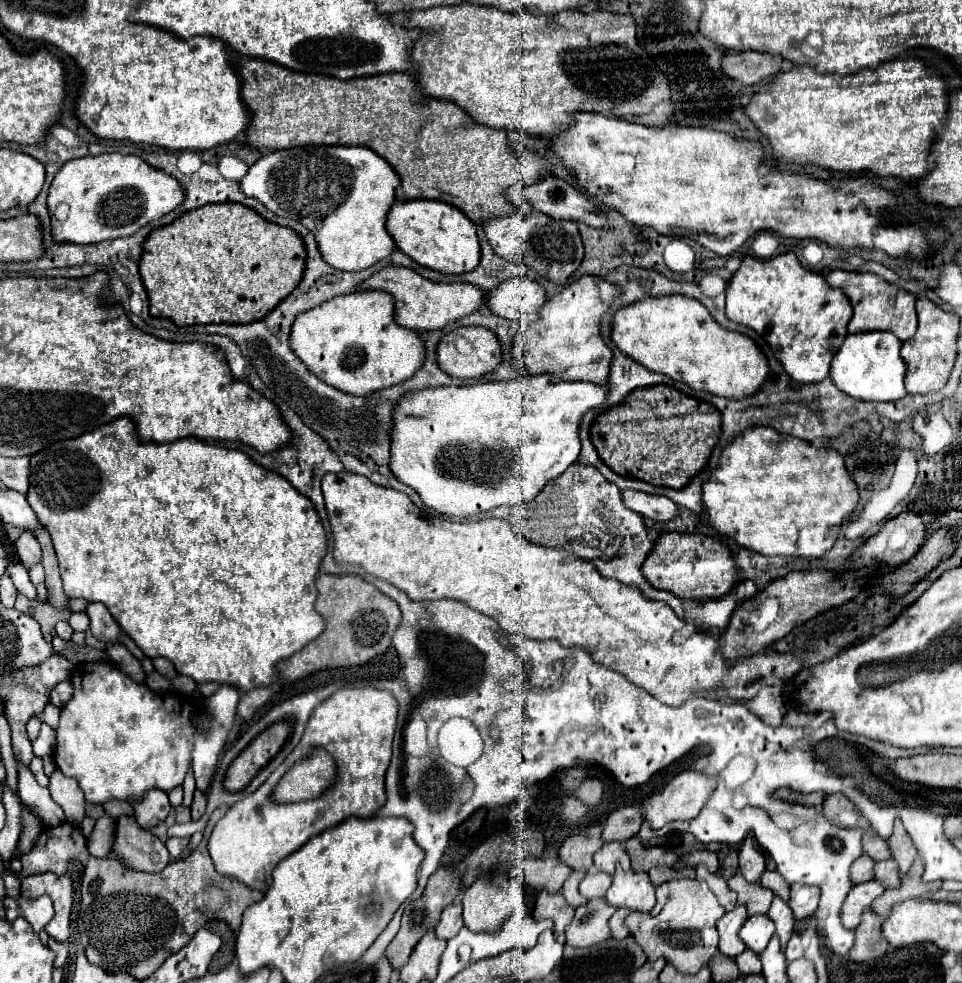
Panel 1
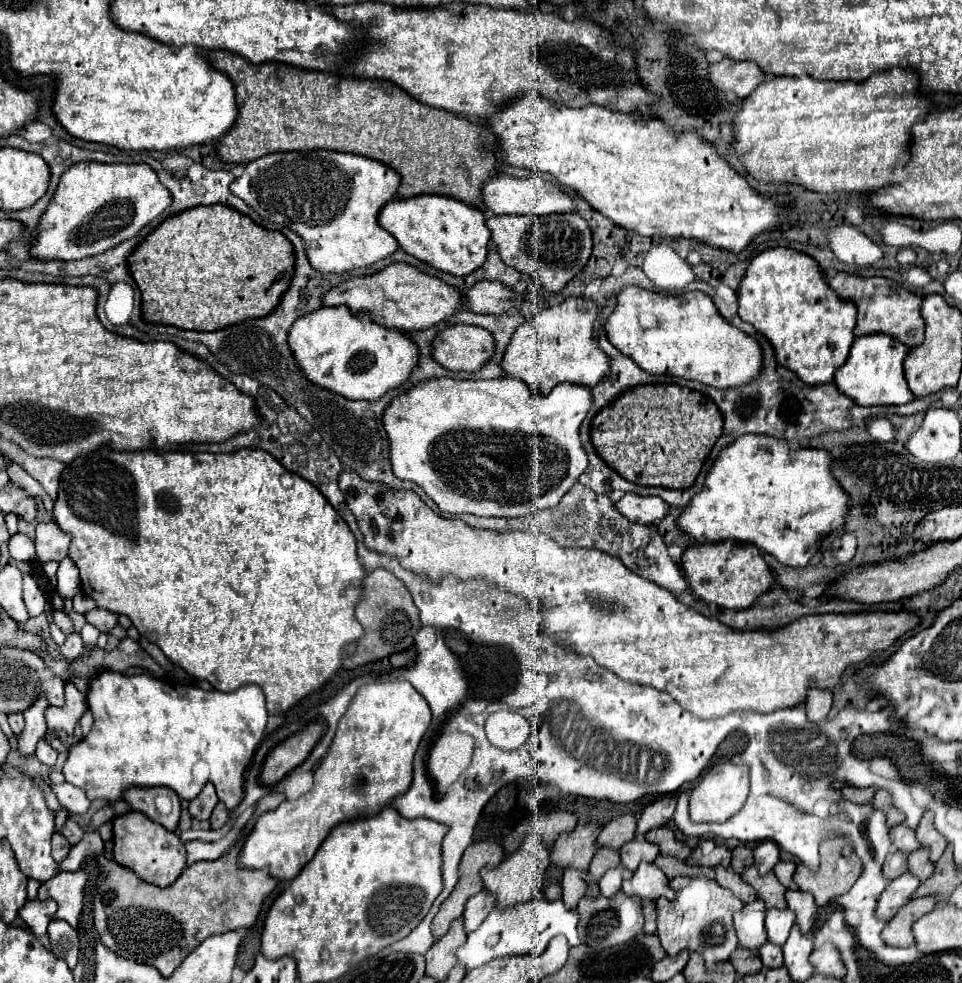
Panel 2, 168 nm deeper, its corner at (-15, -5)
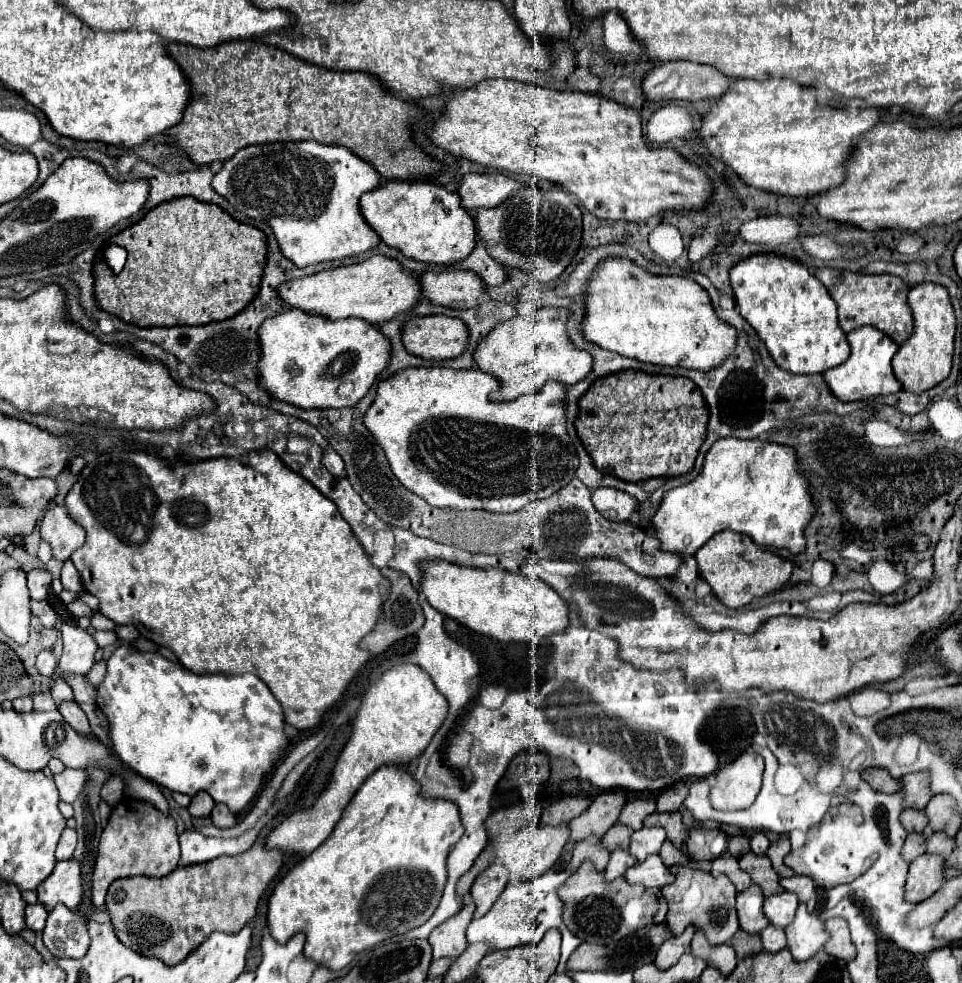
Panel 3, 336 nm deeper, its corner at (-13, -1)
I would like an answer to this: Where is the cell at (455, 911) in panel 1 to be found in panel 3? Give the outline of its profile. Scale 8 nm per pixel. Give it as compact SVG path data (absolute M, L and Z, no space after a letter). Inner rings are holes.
M491 864L477 876L477 880L471 886L471 902L477 906L473 918L481 918L489 912L489 908L495 904L495 900L507 886L507 878L509 872L497 864Z

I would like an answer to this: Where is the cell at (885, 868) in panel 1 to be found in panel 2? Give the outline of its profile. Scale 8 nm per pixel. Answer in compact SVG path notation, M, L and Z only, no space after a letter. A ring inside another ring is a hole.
M921 846L919 850L915 850L915 852L909 854L909 872L915 874L921 882L927 880L933 870L935 870L935 862L931 862L927 848Z

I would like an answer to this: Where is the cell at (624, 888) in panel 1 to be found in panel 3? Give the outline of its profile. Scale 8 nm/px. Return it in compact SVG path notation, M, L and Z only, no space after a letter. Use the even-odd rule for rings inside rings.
M657 854L647 856L645 862L635 864L625 872L625 880L629 884L641 884L645 888L663 888L675 880L675 876L669 872L669 868L661 862Z

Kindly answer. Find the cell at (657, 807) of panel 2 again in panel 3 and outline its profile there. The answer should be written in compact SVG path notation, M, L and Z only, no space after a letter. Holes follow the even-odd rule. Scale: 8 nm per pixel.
M677 782L669 786L659 798L657 798L657 810L655 812L677 812L687 796L687 786L683 782Z

